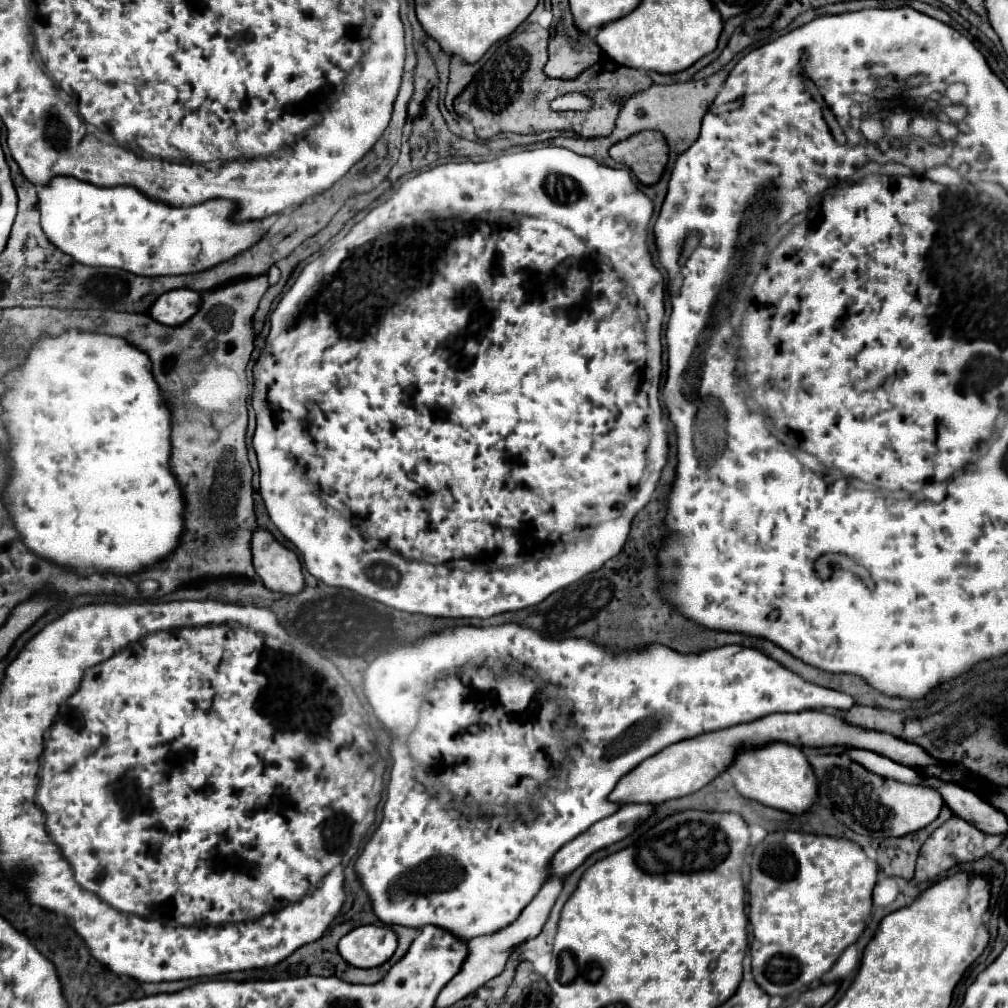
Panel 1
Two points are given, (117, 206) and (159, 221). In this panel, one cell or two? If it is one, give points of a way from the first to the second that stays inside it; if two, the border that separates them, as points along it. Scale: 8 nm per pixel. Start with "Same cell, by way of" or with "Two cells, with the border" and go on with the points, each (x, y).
Same cell, by way of (150, 228)

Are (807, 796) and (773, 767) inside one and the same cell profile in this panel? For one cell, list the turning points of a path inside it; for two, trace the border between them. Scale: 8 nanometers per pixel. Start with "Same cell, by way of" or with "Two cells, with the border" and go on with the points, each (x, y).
Same cell, by way of (788, 781)

